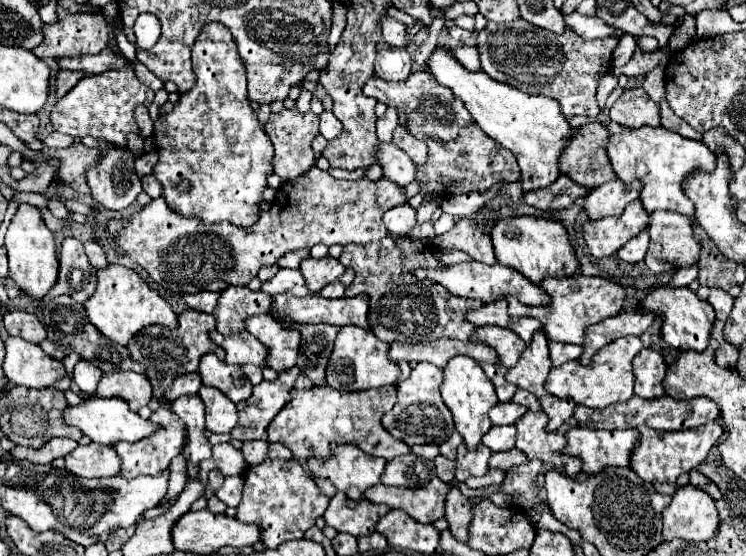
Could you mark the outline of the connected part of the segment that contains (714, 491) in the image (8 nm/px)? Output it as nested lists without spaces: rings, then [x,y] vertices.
[[[697,470],[691,472],[691,484],[693,484],[695,488],[707,492],[709,496],[713,496],[713,500],[721,500],[721,492],[719,492],[719,488],[715,486],[715,482],[711,482],[711,480],[709,480],[707,476],[703,476],[701,472],[697,472]]]

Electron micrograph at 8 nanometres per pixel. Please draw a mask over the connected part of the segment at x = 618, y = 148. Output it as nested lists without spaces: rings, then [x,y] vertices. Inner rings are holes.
[[[609,122],[605,128],[609,130],[607,156],[611,158],[613,170],[617,172],[617,178],[621,178],[625,184],[633,180],[639,180],[643,184],[641,202],[645,210],[649,214],[655,210],[671,210],[695,218],[695,208],[691,200],[683,194],[681,182],[687,174],[691,174],[697,168],[711,172],[711,168],[715,168],[715,152],[711,152],[703,142],[683,138],[671,130],[665,130],[663,126],[643,126],[631,130],[623,128],[621,124]]]

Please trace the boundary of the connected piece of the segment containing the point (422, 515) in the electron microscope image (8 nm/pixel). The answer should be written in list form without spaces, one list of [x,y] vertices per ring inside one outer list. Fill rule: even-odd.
[[[433,478],[423,488],[391,488],[375,484],[367,488],[363,498],[375,504],[387,504],[389,508],[399,508],[421,524],[431,524],[445,515],[448,489],[448,484],[439,478]]]

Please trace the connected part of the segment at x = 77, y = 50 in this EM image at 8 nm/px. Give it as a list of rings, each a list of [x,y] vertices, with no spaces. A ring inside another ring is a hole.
[[[77,12],[69,14],[65,20],[57,20],[53,24],[43,24],[43,44],[33,48],[35,56],[45,58],[75,58],[85,54],[99,54],[109,44],[109,32],[103,14],[99,12]]]

